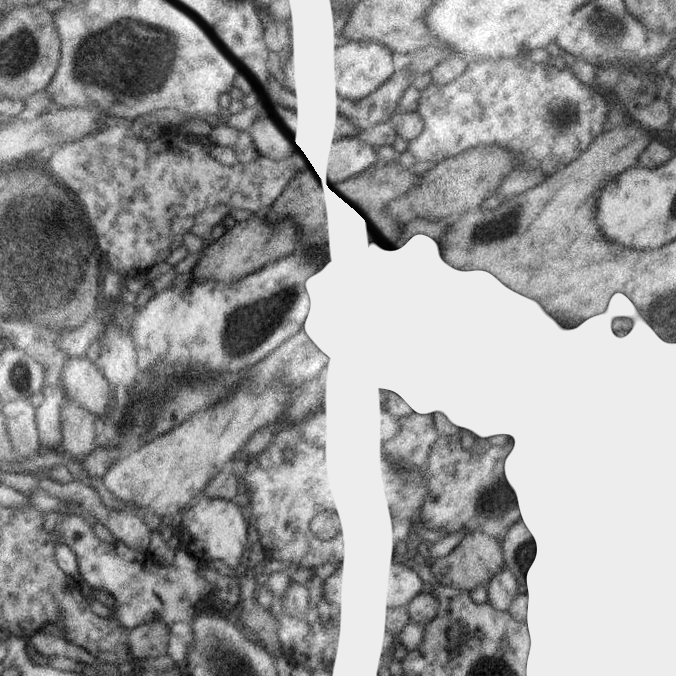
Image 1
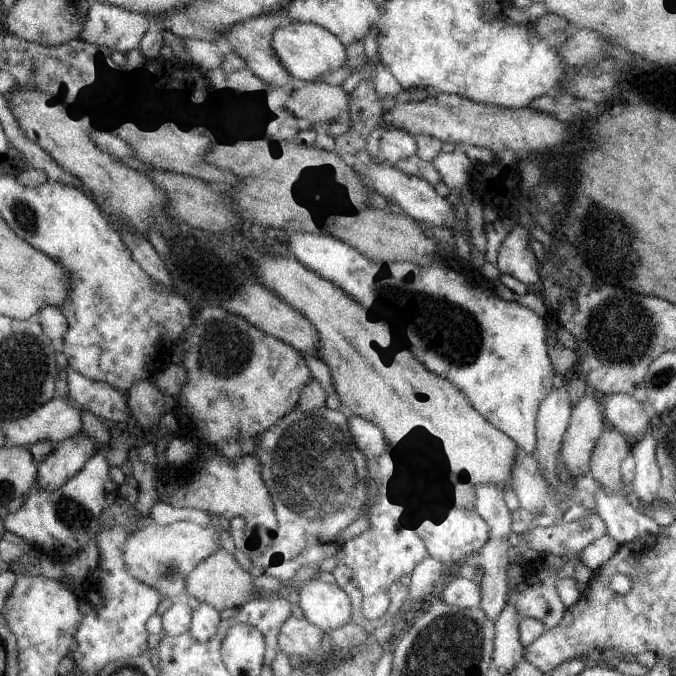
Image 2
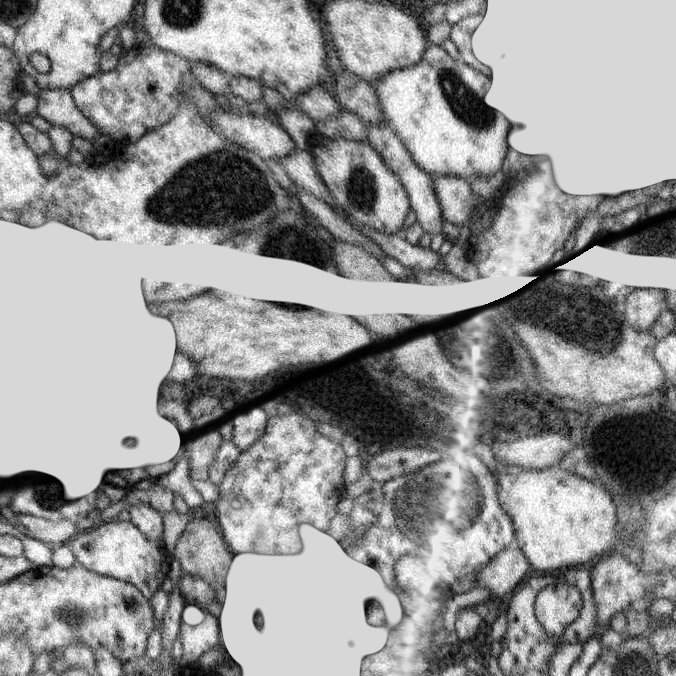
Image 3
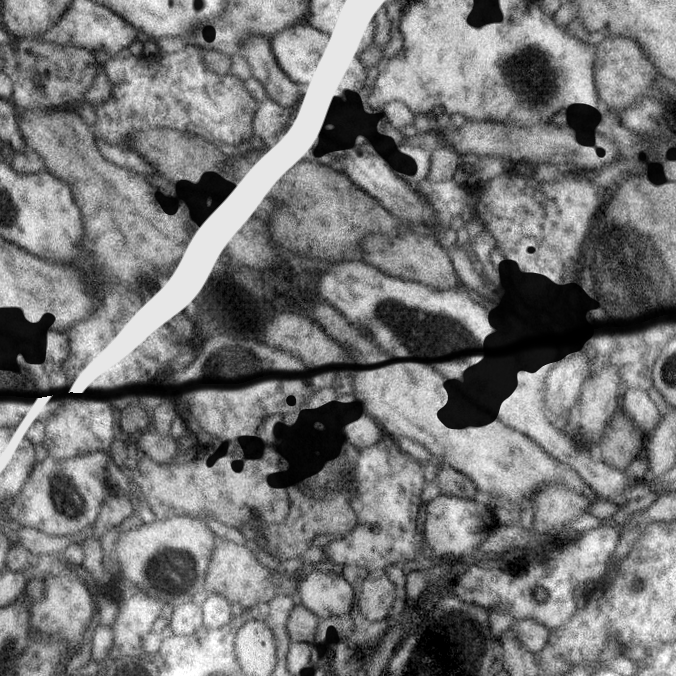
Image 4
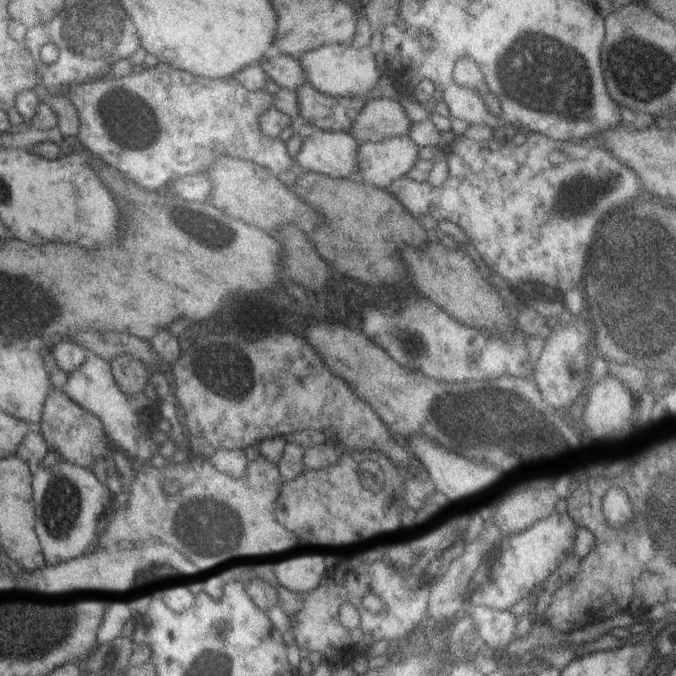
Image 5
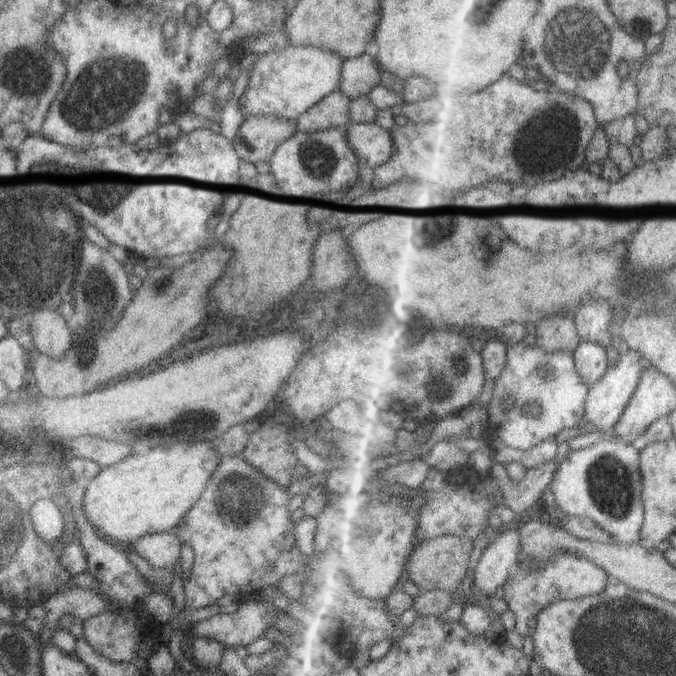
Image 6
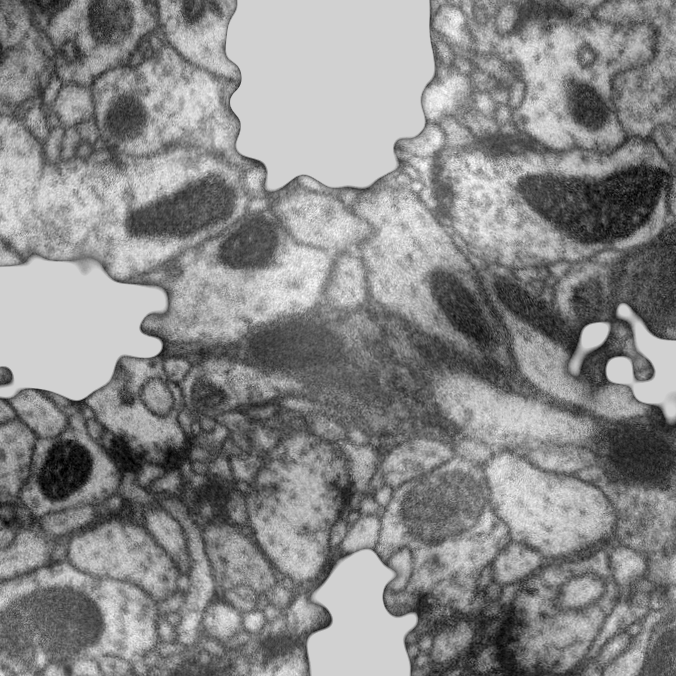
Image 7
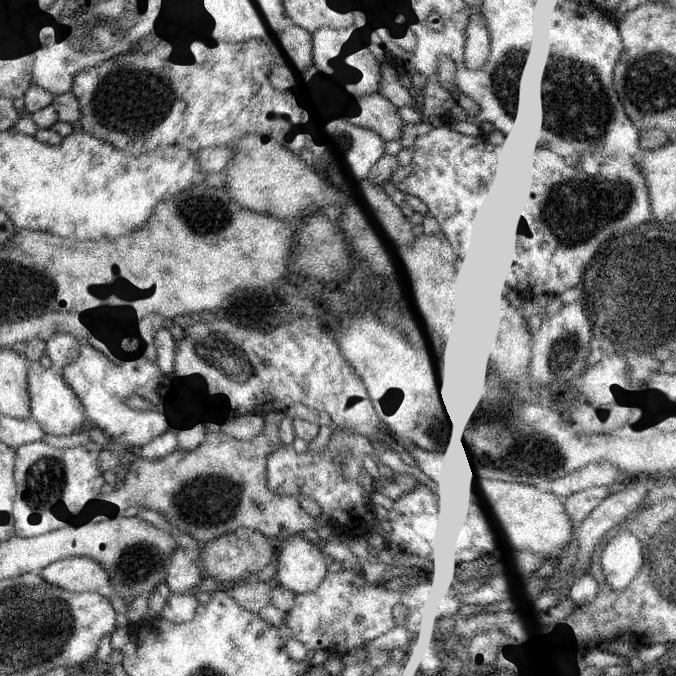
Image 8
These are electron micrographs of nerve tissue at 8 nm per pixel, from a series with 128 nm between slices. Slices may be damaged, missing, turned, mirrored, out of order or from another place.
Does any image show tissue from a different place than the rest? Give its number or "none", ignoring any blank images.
none

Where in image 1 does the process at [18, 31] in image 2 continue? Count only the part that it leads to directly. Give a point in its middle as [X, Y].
[660, 8]

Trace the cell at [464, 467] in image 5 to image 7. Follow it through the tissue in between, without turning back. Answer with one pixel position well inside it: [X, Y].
[557, 514]

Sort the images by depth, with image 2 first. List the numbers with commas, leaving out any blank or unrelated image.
2, 4, 1, 5, 8, 6, 7, 3

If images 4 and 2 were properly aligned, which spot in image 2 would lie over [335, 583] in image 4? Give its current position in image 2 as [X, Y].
[327, 588]

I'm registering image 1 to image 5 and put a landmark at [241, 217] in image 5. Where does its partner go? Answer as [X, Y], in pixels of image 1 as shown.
[443, 220]

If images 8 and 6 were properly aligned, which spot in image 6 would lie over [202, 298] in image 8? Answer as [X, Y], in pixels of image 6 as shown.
[454, 299]

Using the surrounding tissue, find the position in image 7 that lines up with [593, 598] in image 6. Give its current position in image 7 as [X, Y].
[76, 581]

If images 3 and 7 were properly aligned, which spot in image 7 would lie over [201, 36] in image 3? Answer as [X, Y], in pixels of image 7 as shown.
[218, 47]

